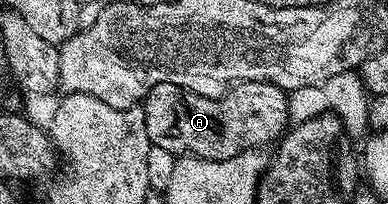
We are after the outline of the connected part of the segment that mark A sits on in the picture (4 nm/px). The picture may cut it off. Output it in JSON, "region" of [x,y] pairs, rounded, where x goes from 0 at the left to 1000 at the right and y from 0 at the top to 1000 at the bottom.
{"region":[[[423,397],[402,417],[369,500],[379,662],[394,711],[448,760],[495,760],[534,784],[595,779],[639,730],[673,730],[691,691],[711,696],[737,647],[750,593],[745,471],[737,441],[706,417],[665,417],[562,485]]]}

